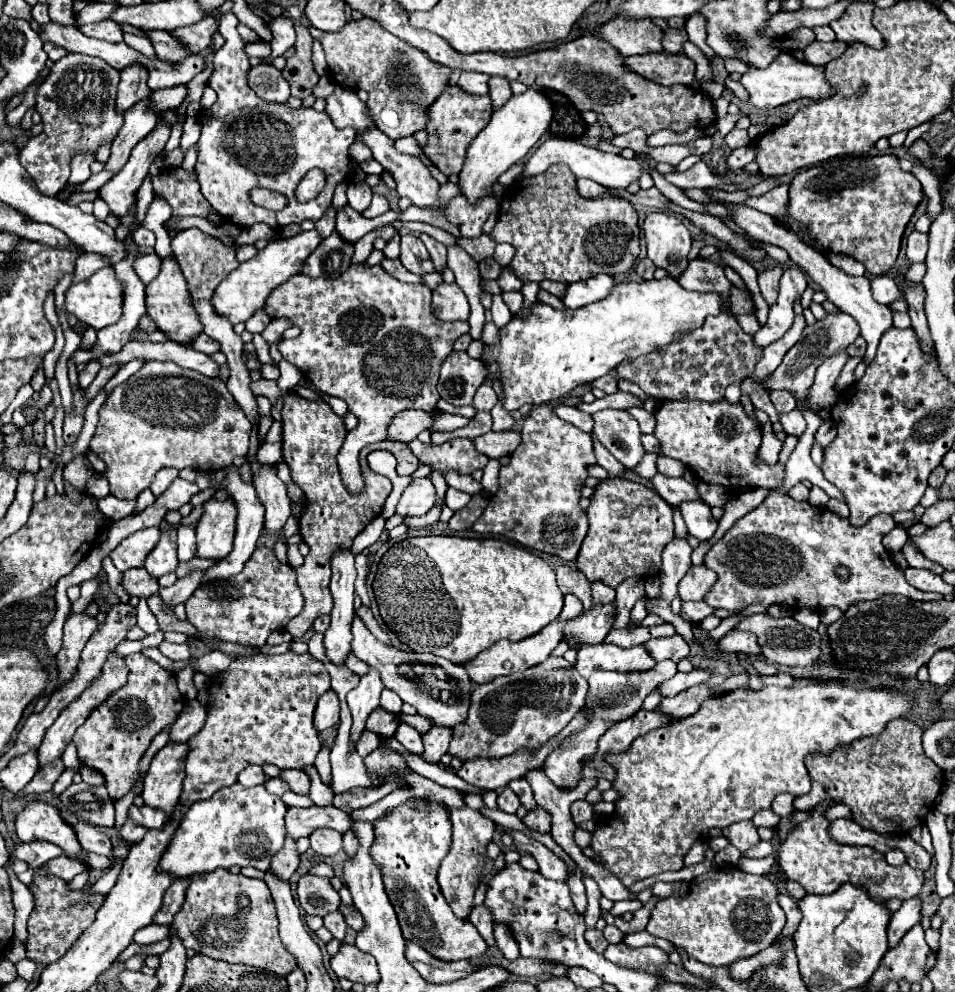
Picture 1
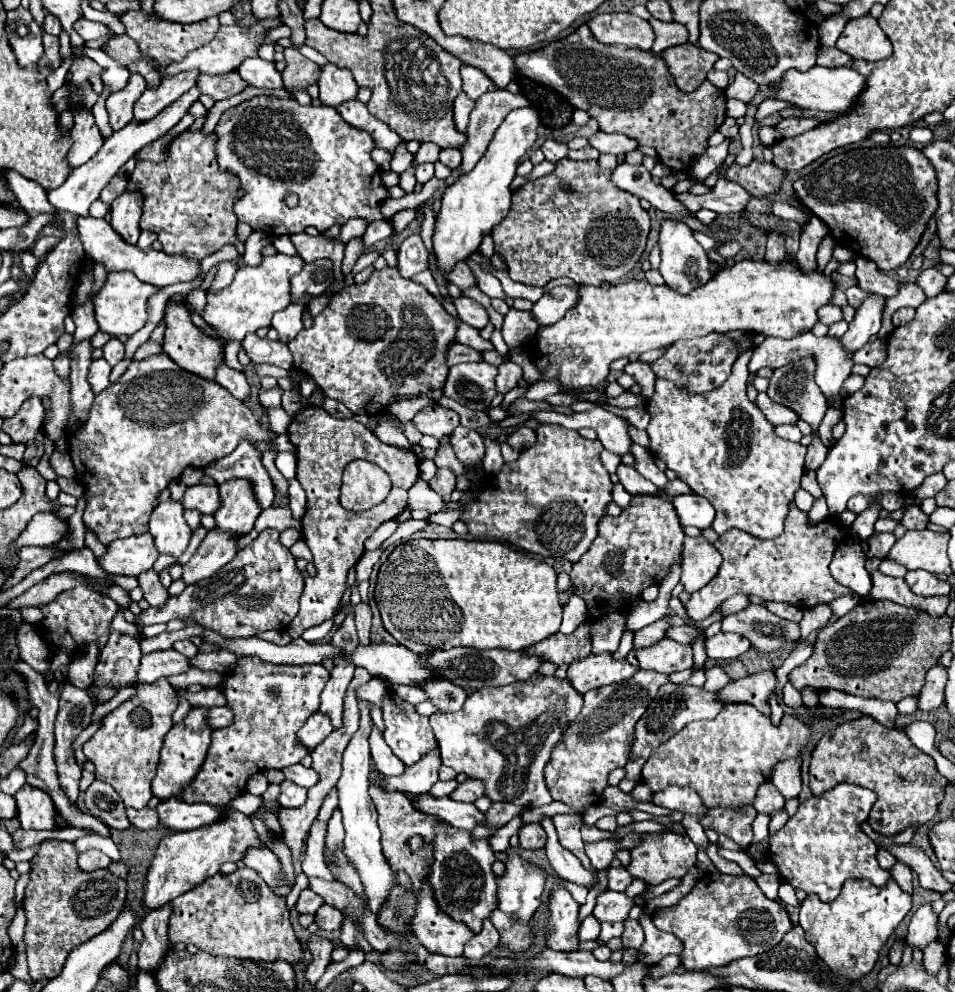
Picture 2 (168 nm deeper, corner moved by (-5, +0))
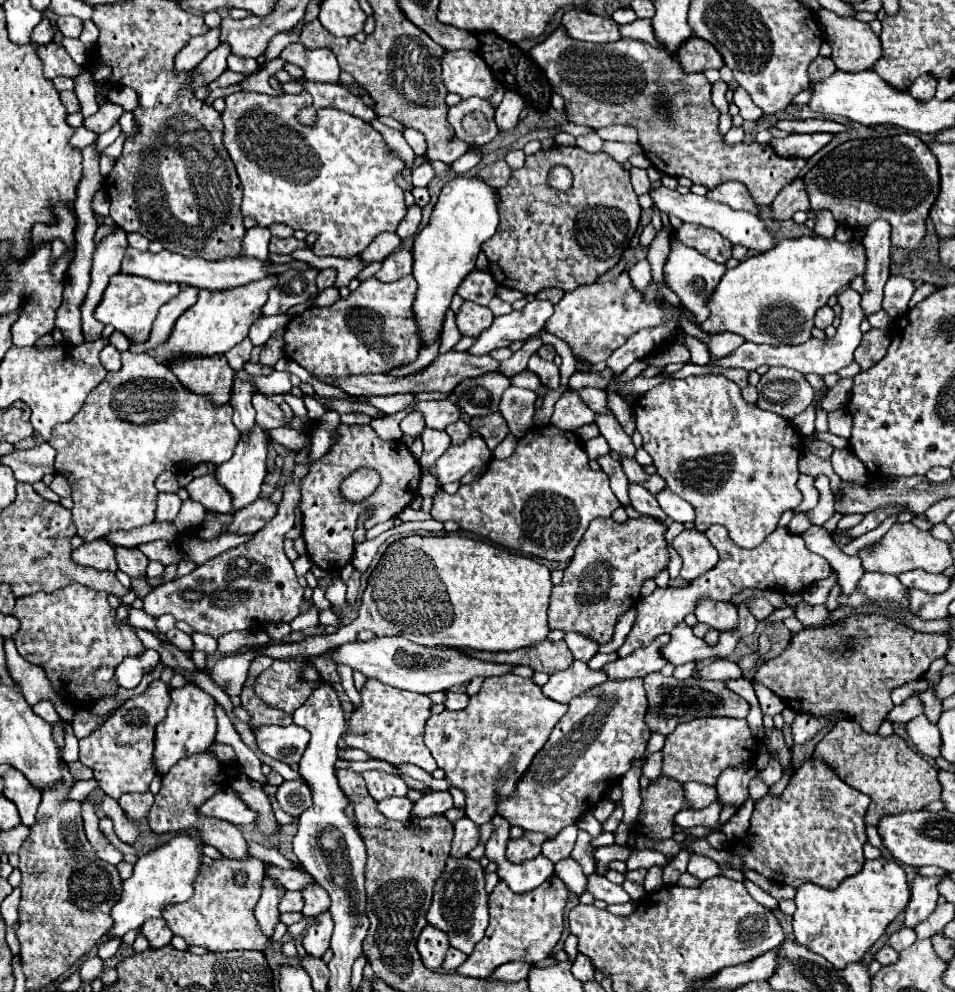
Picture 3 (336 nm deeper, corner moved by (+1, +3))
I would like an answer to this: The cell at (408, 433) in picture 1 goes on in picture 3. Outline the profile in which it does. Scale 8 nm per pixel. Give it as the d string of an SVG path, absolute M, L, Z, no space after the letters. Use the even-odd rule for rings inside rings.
M443 399L443 401L419 401L415 409L423 413L425 423L431 429L445 429L447 425L455 423L461 417L461 409L451 399Z

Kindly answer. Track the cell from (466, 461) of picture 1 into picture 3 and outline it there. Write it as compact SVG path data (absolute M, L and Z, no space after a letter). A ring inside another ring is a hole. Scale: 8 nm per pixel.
M457 421L457 423L453 423L453 425L449 425L447 429L445 429L447 433L449 433L449 437L451 437L451 441L453 441L453 445L457 445L457 443L463 443L469 435L471 435L471 429L469 429L469 425L465 423L465 421Z

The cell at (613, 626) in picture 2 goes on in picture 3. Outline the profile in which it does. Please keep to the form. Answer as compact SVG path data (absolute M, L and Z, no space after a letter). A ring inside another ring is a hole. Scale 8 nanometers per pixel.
M567 633L565 643L571 649L573 659L579 659L579 661L589 661L599 649L599 645L593 639L589 639L581 633Z

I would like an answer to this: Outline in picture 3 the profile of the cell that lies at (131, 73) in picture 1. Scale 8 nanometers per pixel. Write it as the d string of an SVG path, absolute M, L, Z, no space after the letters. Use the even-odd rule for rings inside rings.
M107 101L103 107L99 107L99 111L95 115L91 115L83 121L83 127L101 135L101 133L109 131L115 125L115 121L119 121L121 113L123 113L123 109L119 105L113 105Z

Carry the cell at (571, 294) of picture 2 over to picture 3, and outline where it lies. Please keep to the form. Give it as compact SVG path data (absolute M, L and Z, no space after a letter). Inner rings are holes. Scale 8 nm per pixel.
M535 299L521 311L511 311L509 315L495 317L493 325L479 335L479 339L467 349L467 353L489 355L493 349L509 347L513 341L525 341L545 327L545 321L551 317L551 309L551 301Z

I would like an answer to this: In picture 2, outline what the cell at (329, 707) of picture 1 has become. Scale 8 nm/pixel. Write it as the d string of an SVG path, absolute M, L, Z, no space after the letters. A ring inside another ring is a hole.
M315 712L313 716L309 716L309 720L297 732L297 736L299 736L299 740L301 740L303 746L307 746L309 750L313 750L321 740L325 740L325 736L331 730L333 730L333 726L329 726L329 718L321 716L321 712Z

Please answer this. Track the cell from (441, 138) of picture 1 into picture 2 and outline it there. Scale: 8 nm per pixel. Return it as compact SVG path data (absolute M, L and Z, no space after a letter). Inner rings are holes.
M459 94L453 102L453 118L455 118L455 126L461 134L465 134L465 128L469 126L469 112L473 110L473 100L463 94Z

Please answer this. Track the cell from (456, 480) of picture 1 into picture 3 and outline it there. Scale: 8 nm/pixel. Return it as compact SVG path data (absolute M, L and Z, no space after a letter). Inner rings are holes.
M425 429L421 433L421 441L423 441L423 457L419 459L421 467L431 467L451 445L451 439L445 431L437 431L437 429Z

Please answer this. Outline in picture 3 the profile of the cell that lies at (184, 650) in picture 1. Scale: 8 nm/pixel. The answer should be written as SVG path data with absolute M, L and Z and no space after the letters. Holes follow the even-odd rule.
M169 629L169 631L167 631L167 637L169 637L169 641L171 641L177 649L181 649L181 651L193 651L193 639L191 639L187 633L183 633L183 631L179 631L179 629Z

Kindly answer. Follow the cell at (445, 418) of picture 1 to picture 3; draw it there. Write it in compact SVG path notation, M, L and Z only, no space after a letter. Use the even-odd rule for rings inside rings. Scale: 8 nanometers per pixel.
M509 387L503 393L499 411L503 413L511 433L515 437L523 437L531 427L533 427L533 415L535 415L535 403L537 395L529 389L519 389L519 387Z

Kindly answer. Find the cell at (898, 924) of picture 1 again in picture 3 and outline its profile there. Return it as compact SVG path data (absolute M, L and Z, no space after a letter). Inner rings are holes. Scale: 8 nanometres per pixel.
M881 947L881 949L875 953L875 959L877 959L881 965L891 965L891 963L897 961L897 957L899 957L899 953L897 953L895 949L891 949L891 947Z

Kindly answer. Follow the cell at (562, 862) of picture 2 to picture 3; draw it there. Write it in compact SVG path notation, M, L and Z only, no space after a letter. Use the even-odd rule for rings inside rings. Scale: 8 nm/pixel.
M599 875L589 877L587 891L593 893L595 899L603 899L605 903L629 903L631 901L629 893L621 885L615 885L615 883L611 883Z

